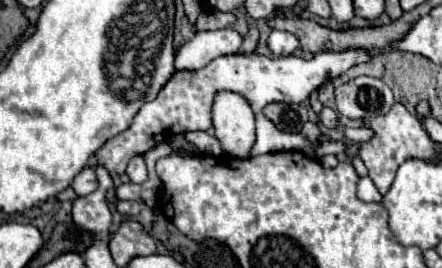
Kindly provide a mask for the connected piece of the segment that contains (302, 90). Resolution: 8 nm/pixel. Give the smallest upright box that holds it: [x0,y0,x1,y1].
[96,47,376,177]

